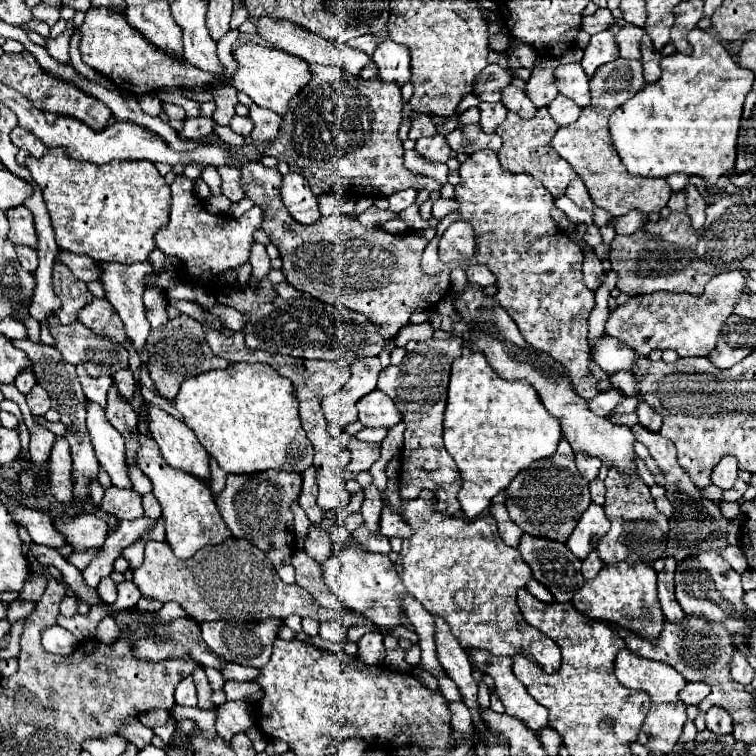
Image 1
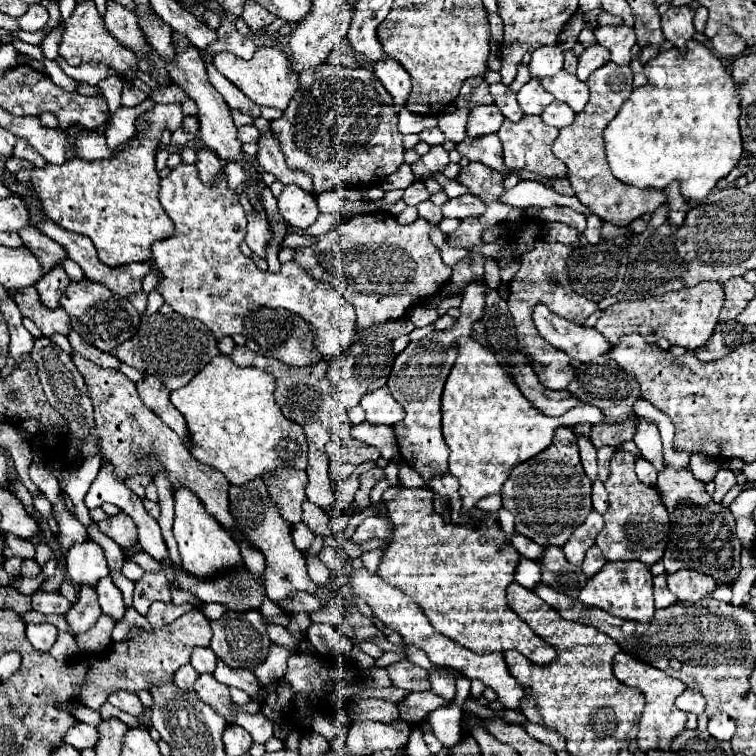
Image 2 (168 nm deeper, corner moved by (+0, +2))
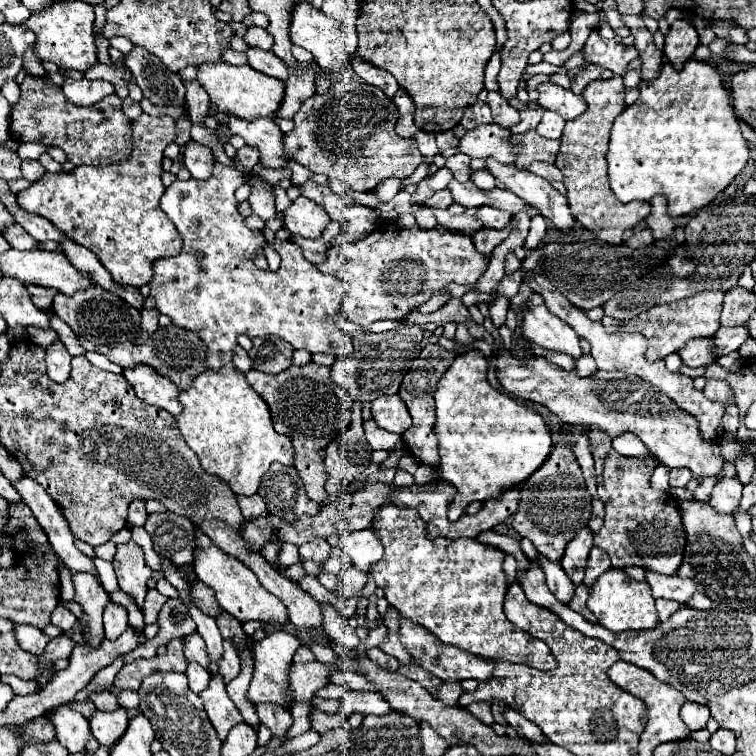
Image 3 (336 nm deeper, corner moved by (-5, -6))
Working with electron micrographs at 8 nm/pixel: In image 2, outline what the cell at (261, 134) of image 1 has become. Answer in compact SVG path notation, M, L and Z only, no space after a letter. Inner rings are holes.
M270 131L266 135L262 135L258 141L256 161L264 171L274 173L282 185L292 183L292 185L298 185L300 189L304 189L308 193L314 193L314 185L312 185L310 175L306 175L304 171L292 171L290 167L286 167L286 161L284 161L280 147L278 147L278 141L274 139L274 135Z

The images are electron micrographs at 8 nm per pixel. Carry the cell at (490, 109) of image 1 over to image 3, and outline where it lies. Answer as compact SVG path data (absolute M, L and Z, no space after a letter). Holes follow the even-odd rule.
M497 123L479 125L465 133L459 143L459 151L469 155L471 159L487 159L493 157L501 163L513 163L513 155L509 151L511 131L499 127Z

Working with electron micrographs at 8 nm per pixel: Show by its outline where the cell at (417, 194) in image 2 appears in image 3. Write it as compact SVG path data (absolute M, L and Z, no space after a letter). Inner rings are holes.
M449 189L435 191L435 195L427 199L427 205L431 205L431 207L449 207L451 203L453 203L453 199L451 199L451 193L449 193Z

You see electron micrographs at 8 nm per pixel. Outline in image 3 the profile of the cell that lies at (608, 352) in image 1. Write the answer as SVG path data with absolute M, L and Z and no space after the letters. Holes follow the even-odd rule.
M533 293L527 303L523 333L529 341L537 343L543 349L567 353L573 359L579 359L583 355L577 333L545 307L543 297L539 293Z

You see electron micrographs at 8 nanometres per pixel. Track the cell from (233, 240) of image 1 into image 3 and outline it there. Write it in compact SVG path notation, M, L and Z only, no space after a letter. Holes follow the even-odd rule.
M217 163L213 169L213 177L209 177L207 181L197 181L193 177L187 181L177 179L173 185L165 189L161 197L161 209L167 213L167 217L181 233L183 251L177 257L157 259L153 263L153 279L149 287L151 295L155 297L157 309L169 315L173 325L187 327L205 341L209 369L219 369L231 361L233 349L237 345L237 335L247 335L251 339L279 335L281 339L289 341L295 349L305 349L311 355L327 353L333 357L349 357L355 351L353 341L335 321L335 317L343 311L347 285L333 275L321 273L315 265L305 261L301 249L291 241L275 243L275 249L281 255L281 267L277 273L259 271L253 265L253 253L257 247L265 245L265 237L261 231L251 231L249 227L245 227L243 217L237 211L235 189L243 183L245 181L241 171Z

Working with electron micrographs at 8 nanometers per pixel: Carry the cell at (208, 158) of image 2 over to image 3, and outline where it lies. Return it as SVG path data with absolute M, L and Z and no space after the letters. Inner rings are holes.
M191 141L185 147L183 163L191 171L193 179L205 181L207 177L211 177L211 171L215 167L215 155L213 155L213 151L209 151L209 147Z

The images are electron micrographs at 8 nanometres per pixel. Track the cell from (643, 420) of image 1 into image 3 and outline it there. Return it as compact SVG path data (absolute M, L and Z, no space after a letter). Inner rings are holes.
M673 468L669 471L669 485L671 487L687 487L693 479L693 473L687 468Z

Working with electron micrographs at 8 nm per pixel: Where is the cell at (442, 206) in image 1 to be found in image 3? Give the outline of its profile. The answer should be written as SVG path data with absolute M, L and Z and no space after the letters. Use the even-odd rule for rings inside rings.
M477 207L475 209L475 217L485 225L485 227L495 227L495 229L503 229L503 225L507 225L507 213L499 211L495 207Z

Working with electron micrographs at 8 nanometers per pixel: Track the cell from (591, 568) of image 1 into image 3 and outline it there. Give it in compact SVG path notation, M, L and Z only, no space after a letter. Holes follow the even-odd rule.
M593 547L591 549L591 555L589 555L589 561L587 561L583 583L587 587L591 587L597 581L597 577L601 577L609 569L611 569L611 561L609 561L607 553L603 549L599 549L599 547Z

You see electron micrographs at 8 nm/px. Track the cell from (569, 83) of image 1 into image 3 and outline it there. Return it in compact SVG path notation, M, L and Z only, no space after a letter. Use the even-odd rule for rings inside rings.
M545 81L537 87L539 91L539 105L563 115L563 119L575 119L587 111L587 103L581 95L573 93L571 89L563 89L551 81Z

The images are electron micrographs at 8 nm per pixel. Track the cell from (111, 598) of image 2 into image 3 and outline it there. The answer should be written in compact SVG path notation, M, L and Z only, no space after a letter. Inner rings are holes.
M109 603L103 611L103 625L105 625L105 637L117 639L129 625L127 621L127 609L119 603Z

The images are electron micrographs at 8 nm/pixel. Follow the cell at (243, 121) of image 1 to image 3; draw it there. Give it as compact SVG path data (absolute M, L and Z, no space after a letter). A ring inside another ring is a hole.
M245 145L245 147L241 147L241 149L237 151L237 161L243 165L245 171L251 171L253 165L259 161L259 151L255 151L255 147Z

